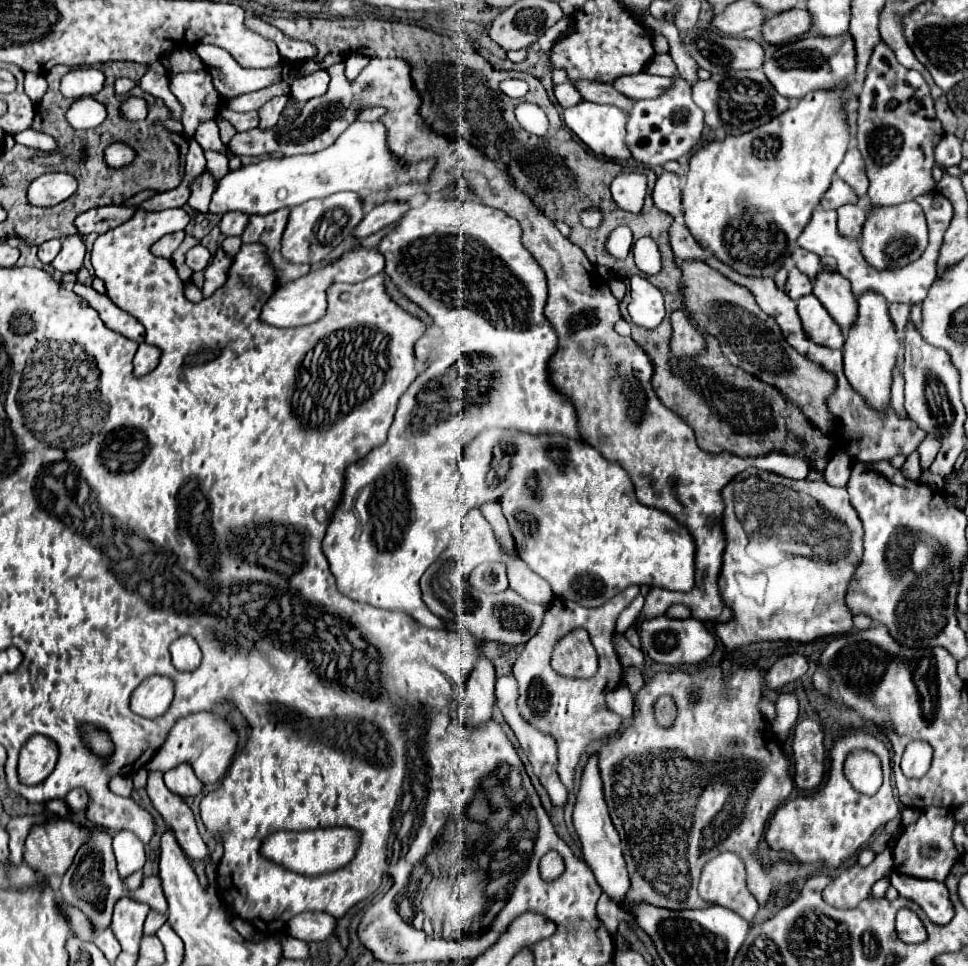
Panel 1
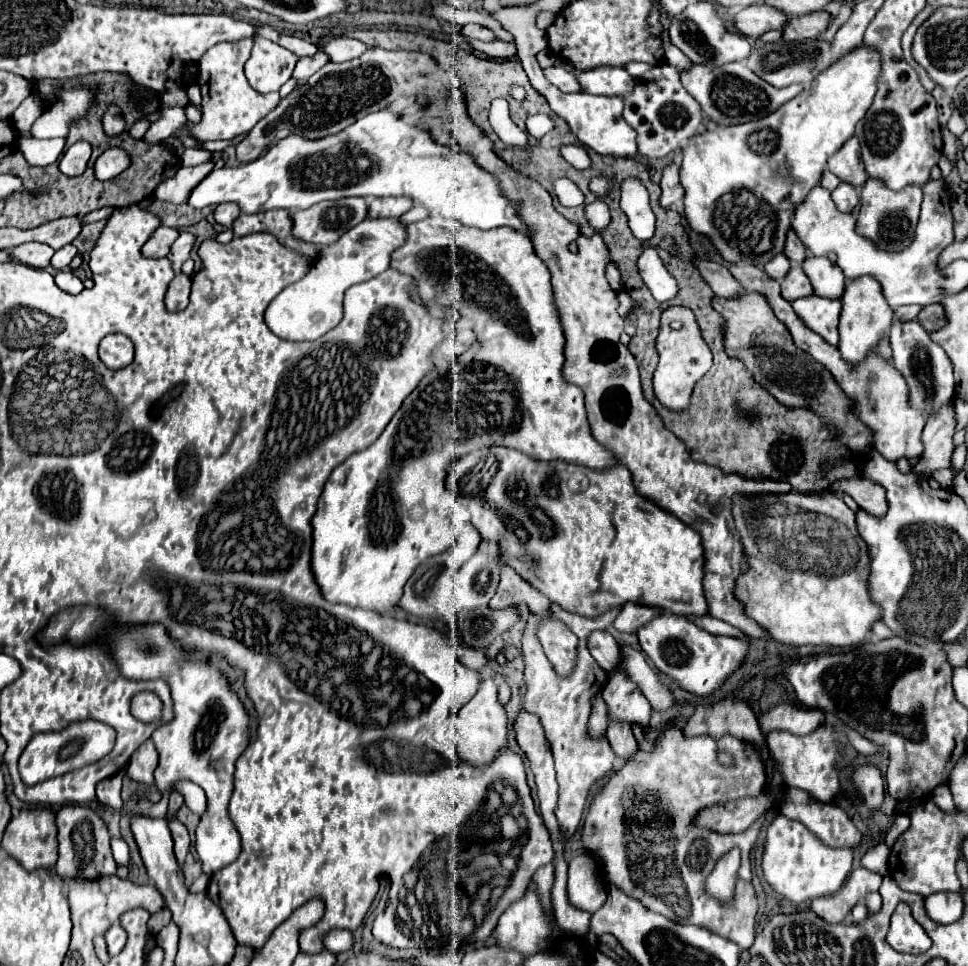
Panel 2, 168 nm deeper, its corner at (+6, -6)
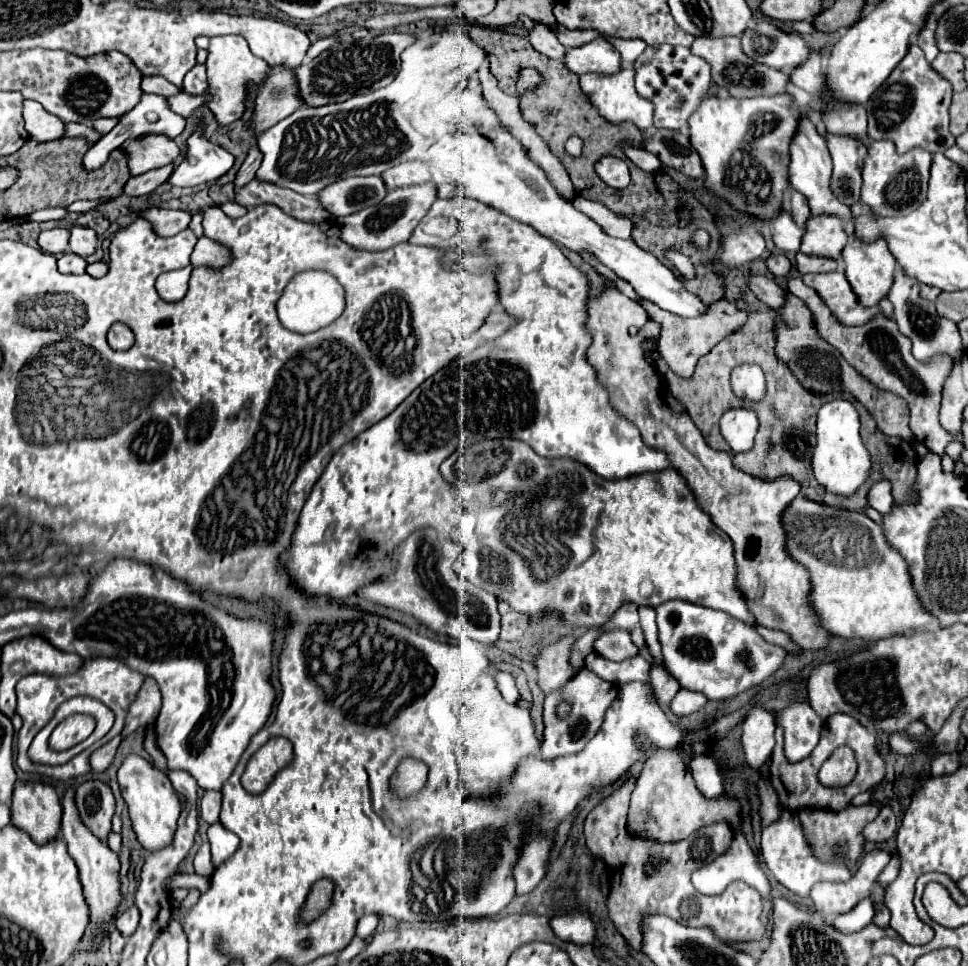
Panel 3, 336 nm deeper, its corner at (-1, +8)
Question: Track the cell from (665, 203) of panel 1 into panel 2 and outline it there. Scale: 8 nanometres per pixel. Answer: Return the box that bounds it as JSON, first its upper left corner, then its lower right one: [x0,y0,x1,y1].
[659,164,683,208]

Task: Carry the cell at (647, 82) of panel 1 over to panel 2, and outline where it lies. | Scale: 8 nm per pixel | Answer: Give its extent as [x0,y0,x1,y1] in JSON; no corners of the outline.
[577,68,635,96]

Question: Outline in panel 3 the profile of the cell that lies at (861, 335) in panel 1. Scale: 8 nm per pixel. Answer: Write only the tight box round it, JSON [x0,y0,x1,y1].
[842,236,896,306]

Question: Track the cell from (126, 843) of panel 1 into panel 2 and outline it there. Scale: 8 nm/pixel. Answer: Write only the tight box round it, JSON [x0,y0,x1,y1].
[111,838,129,866]

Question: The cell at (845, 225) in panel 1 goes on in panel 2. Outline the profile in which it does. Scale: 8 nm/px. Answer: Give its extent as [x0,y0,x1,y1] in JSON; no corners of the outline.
[833,182,857,214]

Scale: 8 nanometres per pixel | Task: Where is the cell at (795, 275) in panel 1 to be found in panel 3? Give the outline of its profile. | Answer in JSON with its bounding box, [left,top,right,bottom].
[796,252,838,274]

